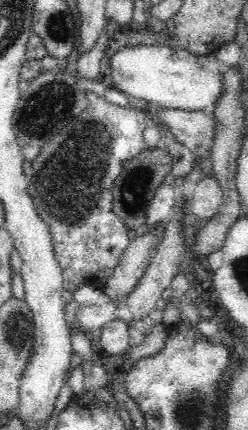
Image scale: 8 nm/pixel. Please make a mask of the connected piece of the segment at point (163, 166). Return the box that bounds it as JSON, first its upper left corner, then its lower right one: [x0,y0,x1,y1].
[112,145,172,236]

